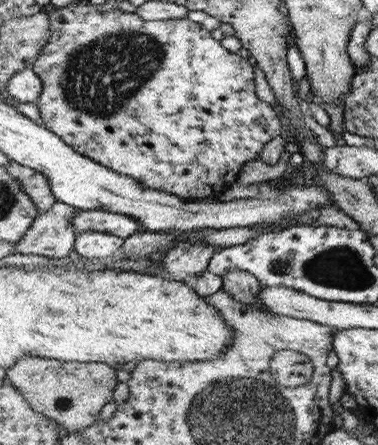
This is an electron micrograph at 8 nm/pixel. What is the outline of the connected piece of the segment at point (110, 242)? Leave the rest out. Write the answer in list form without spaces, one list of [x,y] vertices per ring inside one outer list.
[[[91,230],[77,235],[76,251],[91,259],[111,257],[124,249],[125,239],[114,234]]]

